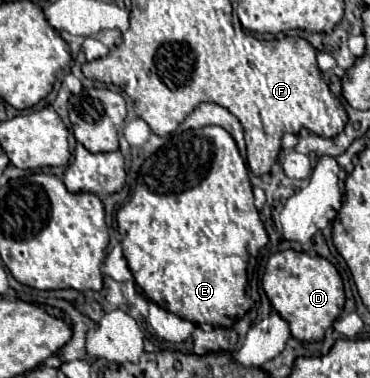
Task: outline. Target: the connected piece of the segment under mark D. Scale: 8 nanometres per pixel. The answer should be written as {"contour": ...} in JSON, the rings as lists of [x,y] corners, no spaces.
{"contour":[[[292,249],[274,253],[266,263],[262,287],[278,315],[288,321],[290,333],[298,341],[320,341],[326,329],[332,327],[332,323],[344,309],[342,279],[334,265],[320,255],[312,257],[308,253],[298,253]]]}

